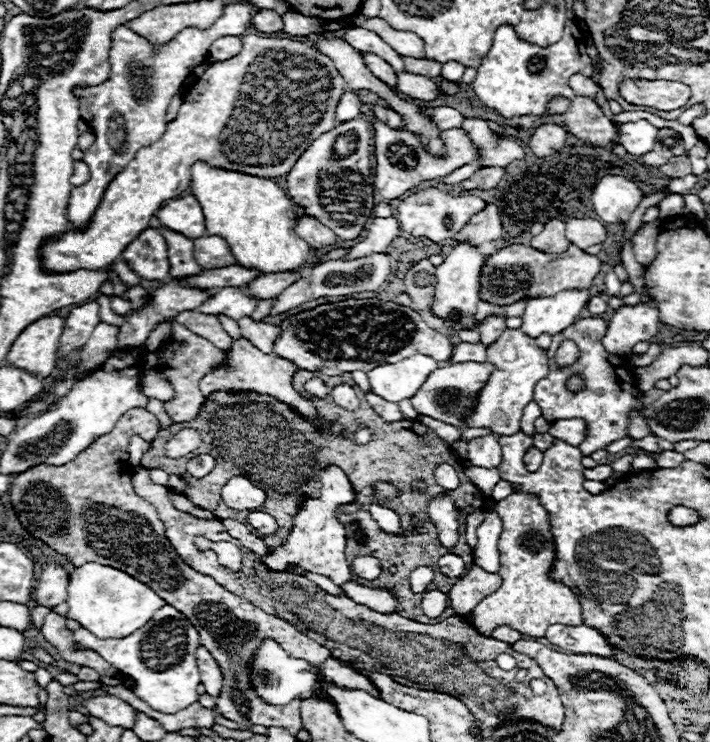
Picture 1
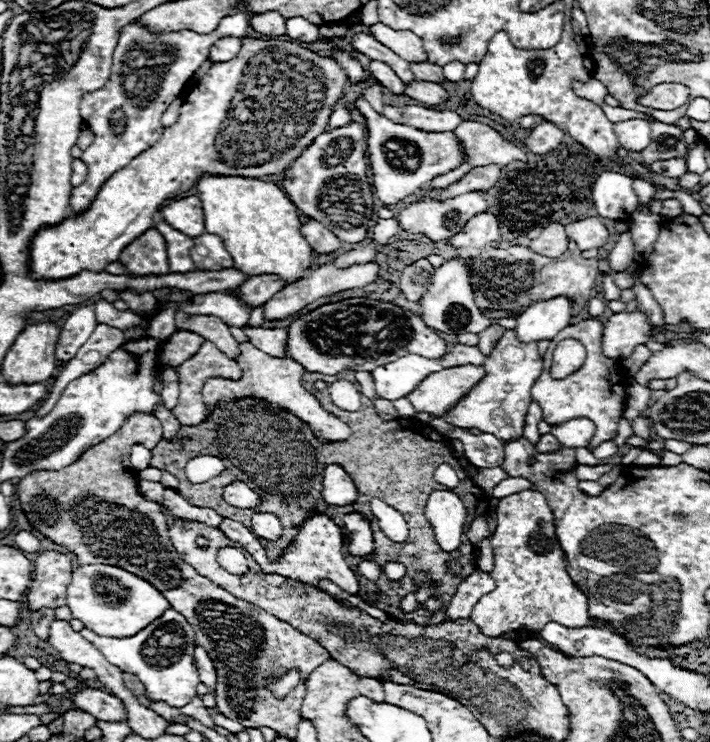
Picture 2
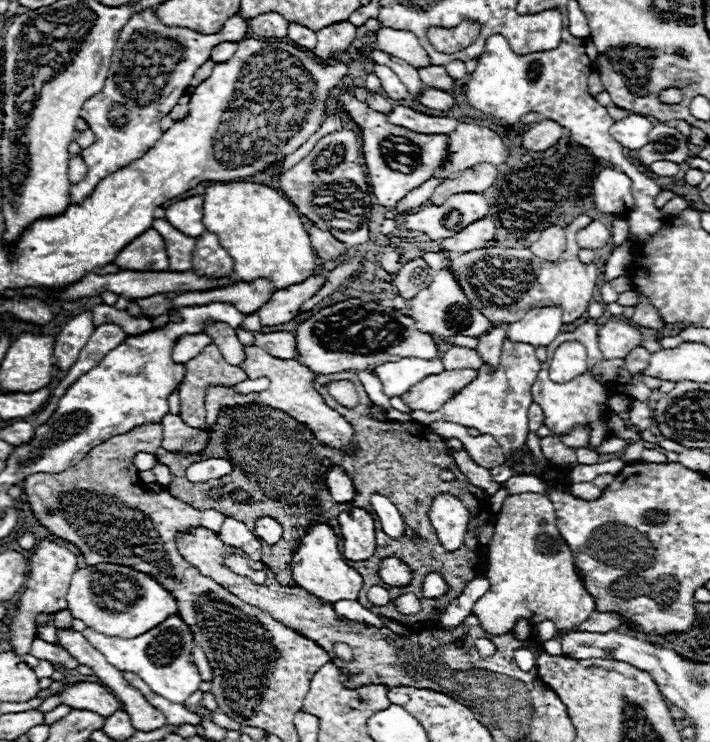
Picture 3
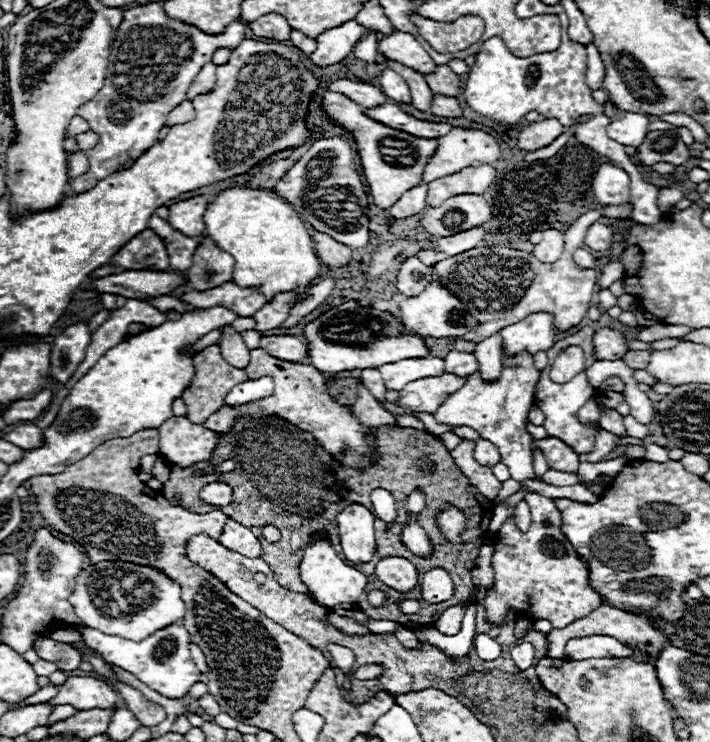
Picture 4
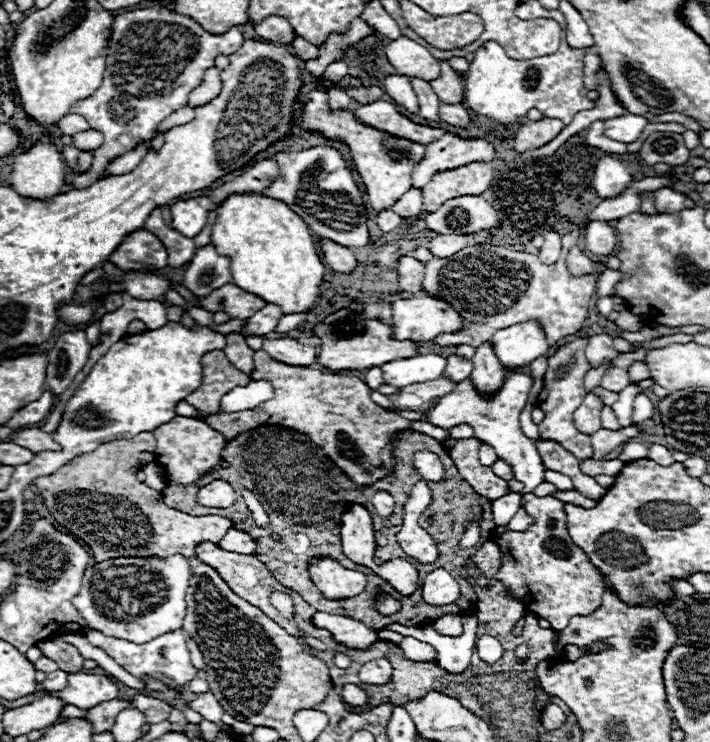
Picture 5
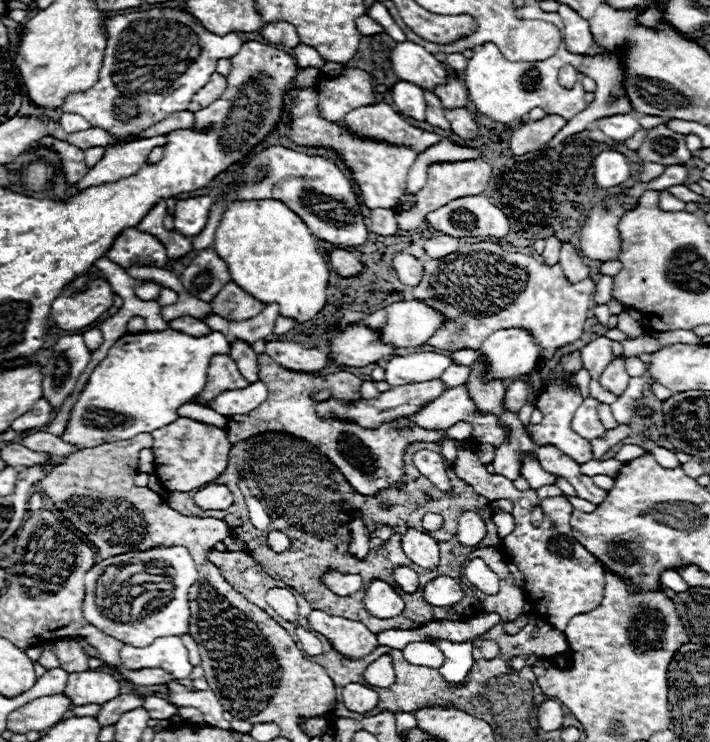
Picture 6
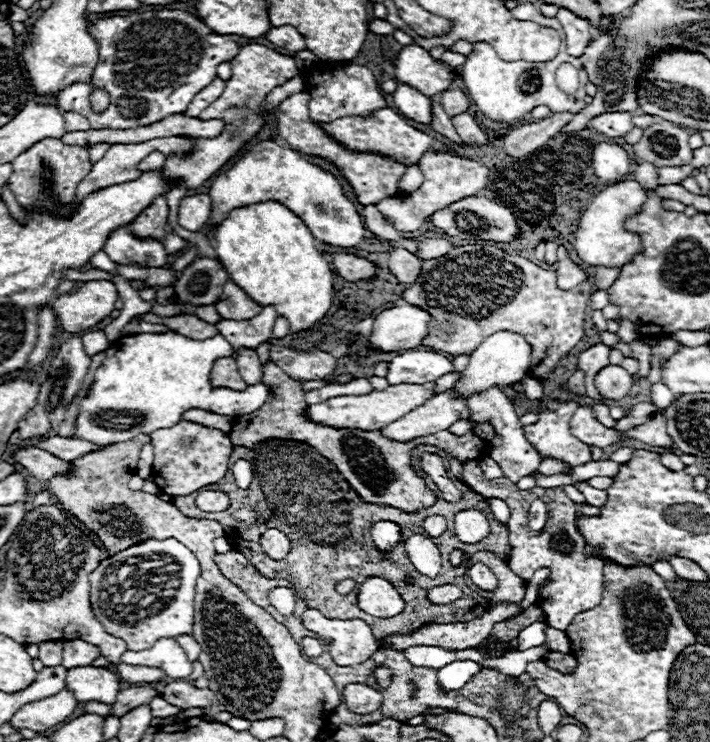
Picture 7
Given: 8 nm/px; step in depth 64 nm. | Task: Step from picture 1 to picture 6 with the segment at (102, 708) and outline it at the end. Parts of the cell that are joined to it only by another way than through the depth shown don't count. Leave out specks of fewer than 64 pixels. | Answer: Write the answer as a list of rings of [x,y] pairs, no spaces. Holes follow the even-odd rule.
[[[70,672],[68,674],[68,686],[64,690],[64,696],[72,700],[74,706],[86,706],[86,704],[104,704],[106,700],[112,700],[120,694],[120,684],[114,676],[106,672]]]

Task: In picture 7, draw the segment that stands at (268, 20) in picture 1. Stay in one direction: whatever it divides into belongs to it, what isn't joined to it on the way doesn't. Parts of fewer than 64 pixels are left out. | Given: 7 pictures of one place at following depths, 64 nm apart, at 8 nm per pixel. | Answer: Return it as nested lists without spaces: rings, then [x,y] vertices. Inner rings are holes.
[[[272,26],[266,32],[266,38],[272,44],[276,44],[276,46],[286,48],[288,52],[298,52],[298,50],[304,50],[306,48],[302,34],[298,34],[298,30],[292,28],[292,26]]]

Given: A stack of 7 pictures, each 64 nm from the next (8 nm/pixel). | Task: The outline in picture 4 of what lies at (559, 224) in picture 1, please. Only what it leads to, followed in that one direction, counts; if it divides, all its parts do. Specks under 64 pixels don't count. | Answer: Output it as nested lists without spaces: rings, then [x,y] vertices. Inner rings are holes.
[[[548,228],[542,232],[544,238],[540,244],[534,246],[534,256],[542,262],[554,262],[560,258],[562,250],[564,250],[564,234],[556,228]]]

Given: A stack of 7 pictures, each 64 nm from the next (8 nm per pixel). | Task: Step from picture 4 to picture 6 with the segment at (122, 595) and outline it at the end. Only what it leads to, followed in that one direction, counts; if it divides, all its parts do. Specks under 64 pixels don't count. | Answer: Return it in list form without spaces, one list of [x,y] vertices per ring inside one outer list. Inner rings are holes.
[[[182,546],[112,556],[86,572],[84,618],[106,636],[134,646],[152,644],[152,640],[160,636],[186,634],[190,618],[188,588],[196,576],[196,564]]]

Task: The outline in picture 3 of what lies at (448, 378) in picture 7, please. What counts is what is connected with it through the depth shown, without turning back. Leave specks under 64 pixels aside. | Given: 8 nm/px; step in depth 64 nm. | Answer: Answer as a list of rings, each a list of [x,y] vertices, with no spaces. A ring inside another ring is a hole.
[[[452,346],[444,356],[442,364],[446,370],[458,370],[458,368],[480,368],[484,360],[478,356],[474,348],[462,348],[462,346]]]

